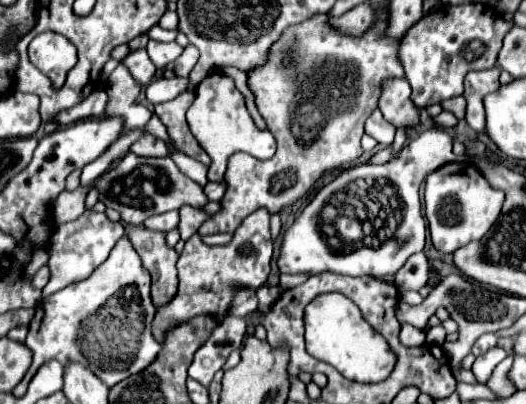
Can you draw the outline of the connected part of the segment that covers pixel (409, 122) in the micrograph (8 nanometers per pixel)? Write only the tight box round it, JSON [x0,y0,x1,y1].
[379,78,419,130]

